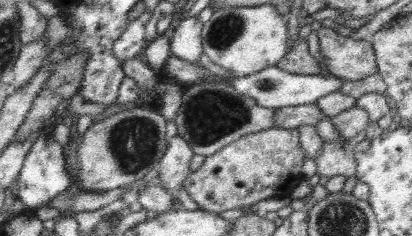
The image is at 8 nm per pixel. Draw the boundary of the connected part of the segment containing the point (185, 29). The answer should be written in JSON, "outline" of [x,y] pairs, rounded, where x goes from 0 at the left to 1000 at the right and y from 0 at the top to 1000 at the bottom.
{"outline":[[[478,72],[442,81],[413,174],[415,229],[456,267],[483,267],[493,225],[490,119],[493,97]]]}

